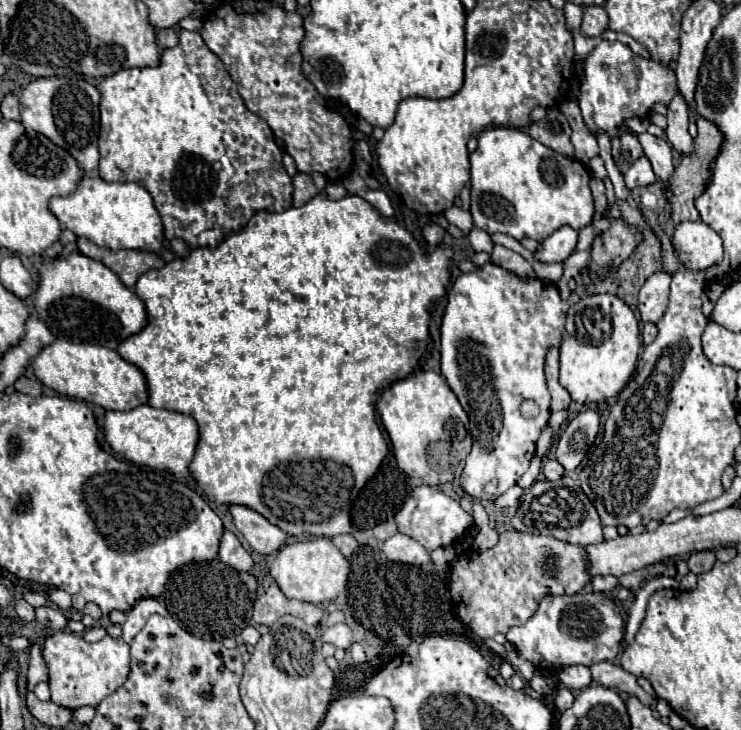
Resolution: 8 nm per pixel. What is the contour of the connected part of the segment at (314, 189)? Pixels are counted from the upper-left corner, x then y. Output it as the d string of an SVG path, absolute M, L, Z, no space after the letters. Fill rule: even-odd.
M319 172L313 174L295 174L293 176L293 206L301 206L315 198L325 188L325 176Z

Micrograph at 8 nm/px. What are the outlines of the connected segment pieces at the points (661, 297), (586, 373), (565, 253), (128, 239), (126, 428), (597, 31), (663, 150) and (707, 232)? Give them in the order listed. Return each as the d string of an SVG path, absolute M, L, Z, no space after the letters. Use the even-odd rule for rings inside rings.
M655 272L639 290L639 314L641 322L657 322L665 308L667 308L667 296L669 296L669 284L671 276L665 272Z
M611 296L611 334L601 344L589 344L581 338L577 338L575 330L567 330L563 344L561 344L561 370L559 370L559 384L571 394L571 400L581 406L599 406L607 398L617 396L623 386L627 384L629 376L635 370L635 362L641 348L639 338L639 324L633 314L633 310L619 300L617 296Z
M559 228L553 232L553 236L545 238L539 248L535 250L533 258L543 262L543 264L553 264L553 262L563 262L571 256L577 244L577 232L573 228Z
M83 176L77 192L67 198L51 198L51 212L59 222L77 236L89 238L93 244L109 250L145 250L159 252L163 248L163 224L153 198L145 188L133 182L103 182L99 176Z
M149 404L137 406L129 412L107 412L105 414L105 440L119 456L151 466L155 470L165 470L177 478L189 480L191 470L189 464L193 462L195 448L199 442L199 428L191 416L157 410Z
M585 6L579 32L587 38L597 38L607 30L607 24L609 24L609 18L603 6Z
M639 134L637 136L643 150L645 150L645 156L649 158L651 166L653 166L653 172L657 176L657 182L661 182L663 186L663 196L669 200L673 196L671 192L671 176L673 176L673 154L671 154L671 146L663 140L663 138L655 138L651 134Z
M701 220L679 224L673 244L681 264L689 270L707 270L723 260L721 236Z

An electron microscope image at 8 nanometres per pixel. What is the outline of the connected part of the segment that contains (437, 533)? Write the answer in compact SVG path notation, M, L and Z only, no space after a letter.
M417 486L409 494L407 502L403 504L403 508L397 512L395 522L397 522L401 534L407 534L407 536L415 538L429 552L433 552L435 548L449 546L457 536L461 536L473 524L473 516L467 514L453 498L445 496L439 488L433 488L433 486Z

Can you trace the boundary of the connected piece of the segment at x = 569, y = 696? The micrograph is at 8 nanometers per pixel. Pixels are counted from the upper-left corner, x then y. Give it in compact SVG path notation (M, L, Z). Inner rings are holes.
M559 688L557 696L555 696L555 706L561 712L561 710L569 708L569 704L573 704L573 700L575 700L575 696L573 696L573 692L569 688Z

